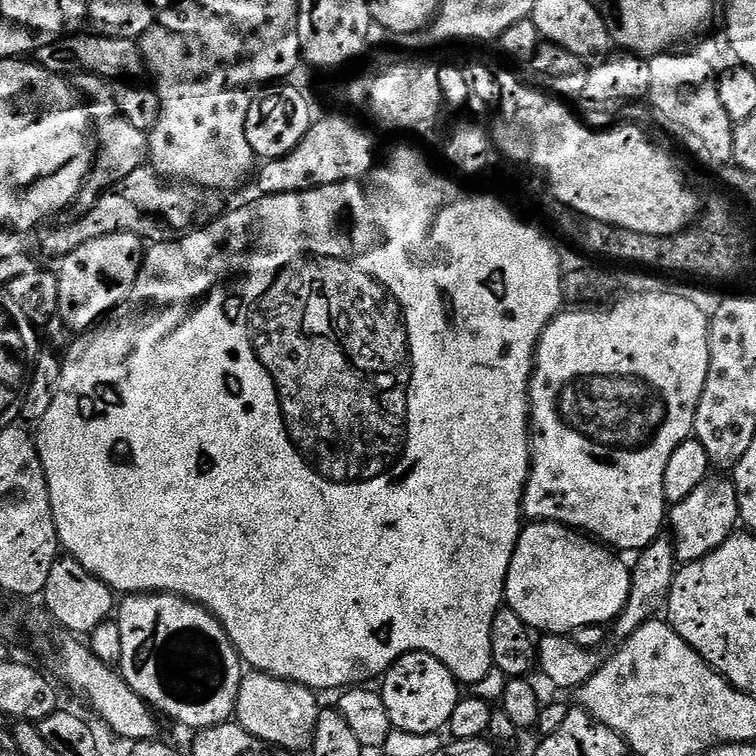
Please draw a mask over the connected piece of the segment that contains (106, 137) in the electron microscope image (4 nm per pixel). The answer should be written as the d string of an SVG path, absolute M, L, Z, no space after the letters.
M74 76L71 77L70 83L88 109L88 117L92 119L94 140L98 145L94 152L90 174L74 205L75 211L82 213L91 210L94 202L98 202L98 198L102 198L102 194L106 194L110 186L122 182L122 178L134 174L134 170L145 167L150 153L147 135L142 130L130 126L130 122L126 122L126 118L116 105L113 89L105 81L98 76Z

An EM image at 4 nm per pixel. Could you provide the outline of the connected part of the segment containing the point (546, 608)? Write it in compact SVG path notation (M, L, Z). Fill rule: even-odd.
M529 523L520 533L520 540L516 543L516 549L510 562L508 580L504 584L504 599L507 607L512 608L514 614L518 614L518 618L522 618L522 622L526 622L529 628L540 634L571 634L573 630L582 626L590 626L591 624L607 625L609 622L615 621L618 613L627 606L630 586L632 585L632 574L629 565L627 563L624 565L619 558L621 559L615 551L609 550L605 545L571 528L565 528L563 524Z

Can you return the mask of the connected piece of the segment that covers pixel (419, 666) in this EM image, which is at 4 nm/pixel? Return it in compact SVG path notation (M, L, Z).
M407 652L400 657L382 677L384 685L378 688L382 702L386 706L386 714L390 718L393 729L398 732L409 732L410 734L436 734L447 729L450 714L454 714L454 706L462 699L461 685L449 668L438 658L434 658L425 652Z

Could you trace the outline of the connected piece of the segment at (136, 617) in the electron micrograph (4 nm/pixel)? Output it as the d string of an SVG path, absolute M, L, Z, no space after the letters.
M162 592L128 594L121 600L114 616L122 636L118 671L134 694L191 730L229 723L236 715L242 661L216 617L182 596Z

